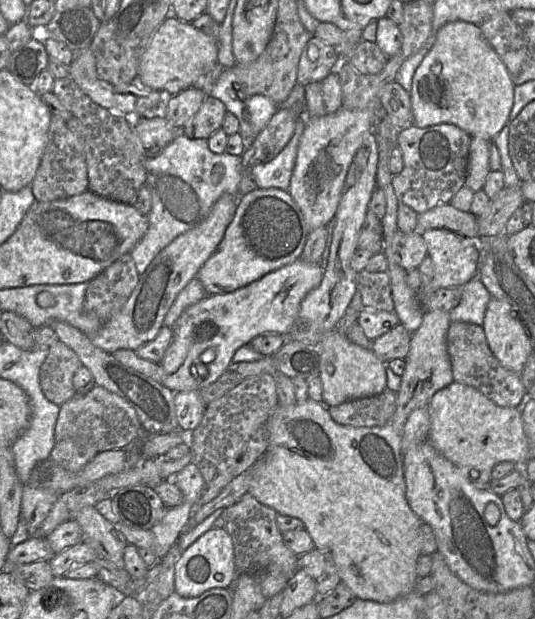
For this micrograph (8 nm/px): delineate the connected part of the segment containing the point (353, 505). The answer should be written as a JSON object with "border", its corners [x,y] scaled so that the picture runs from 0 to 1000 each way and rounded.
{"border":[[[822,501],[794,502],[787,527],[768,540],[764,569],[757,582],[757,598],[750,607],[750,624],[742,635],[742,656],[733,677],[714,690],[660,690],[636,687],[617,672],[613,659],[604,651],[594,651],[576,643],[570,649],[550,654],[520,654],[499,682],[501,727],[471,753],[471,777],[464,796],[480,809],[512,822],[520,830],[536,832],[561,838],[568,853],[585,871],[589,885],[611,893],[626,910],[637,942],[647,945],[654,955],[679,969],[697,969],[708,974],[729,974],[748,963],[774,955],[783,935],[779,927],[779,905],[787,897],[783,887],[781,858],[789,840],[768,822],[759,805],[759,779],[755,769],[753,737],[750,712],[755,701],[757,683],[768,666],[779,659],[800,654],[806,643],[824,628],[849,617],[843,582],[836,564],[836,540],[843,522],[841,506]]]}

